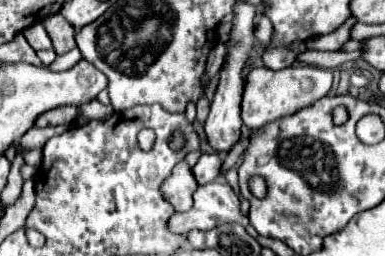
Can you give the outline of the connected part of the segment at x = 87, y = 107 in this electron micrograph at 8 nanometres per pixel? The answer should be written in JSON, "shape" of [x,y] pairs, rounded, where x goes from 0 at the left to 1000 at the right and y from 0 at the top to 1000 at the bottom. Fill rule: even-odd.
{"shape":[[[236,391],[236,398],[216,406],[216,414],[205,414],[205,438],[210,438],[210,453],[226,453],[226,461],[268,461],[273,445],[294,438],[294,422],[288,414],[268,414],[252,391]]]}

